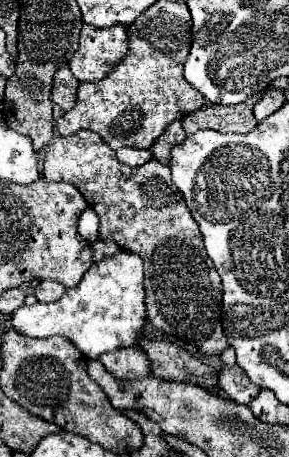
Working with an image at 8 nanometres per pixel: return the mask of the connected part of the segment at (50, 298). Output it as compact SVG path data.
M46 280L46 282L40 282L40 284L36 286L34 296L38 298L38 302L54 302L54 300L60 300L64 292L66 292L64 286L60 286L58 282Z

